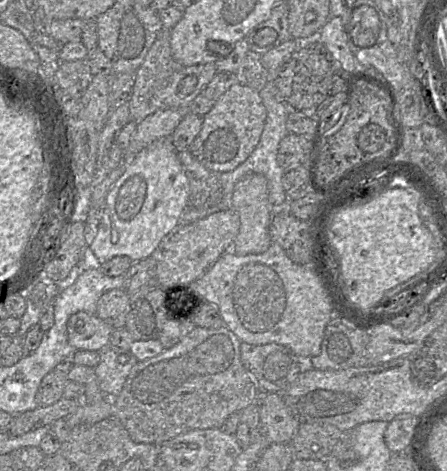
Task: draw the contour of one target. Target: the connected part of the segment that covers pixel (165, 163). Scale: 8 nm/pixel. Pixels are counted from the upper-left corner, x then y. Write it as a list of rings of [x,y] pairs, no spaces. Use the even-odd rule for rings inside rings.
[[[170,139],[156,141],[138,152],[106,196],[96,236],[89,246],[91,261],[103,264],[113,257],[127,256],[132,262],[138,262],[150,257],[162,239],[180,224],[189,194],[188,176]]]

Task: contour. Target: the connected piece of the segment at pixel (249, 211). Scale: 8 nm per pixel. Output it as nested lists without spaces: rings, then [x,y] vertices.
[[[249,173],[239,180],[233,190],[230,207],[238,214],[240,219],[239,232],[230,251],[237,255],[265,252],[272,243],[269,234],[272,204],[270,203],[268,184],[265,176],[257,173]]]

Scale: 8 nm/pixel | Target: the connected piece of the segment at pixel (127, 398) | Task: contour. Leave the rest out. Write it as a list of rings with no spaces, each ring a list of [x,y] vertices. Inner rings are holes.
[[[189,319],[181,322],[180,324],[180,340],[177,344],[169,349],[164,349],[161,354],[153,358],[138,361],[131,369],[124,386],[119,395],[112,399],[114,406],[114,415],[120,420],[122,425],[128,431],[130,437],[137,443],[156,444],[162,445],[163,443],[177,437],[180,434],[186,433],[196,429],[210,429],[219,428],[225,419],[234,412],[240,412],[252,403],[259,400],[258,386],[250,374],[250,372],[243,366],[240,359],[240,346],[241,341],[239,338],[230,331],[226,326],[218,329],[208,329],[195,325]]]

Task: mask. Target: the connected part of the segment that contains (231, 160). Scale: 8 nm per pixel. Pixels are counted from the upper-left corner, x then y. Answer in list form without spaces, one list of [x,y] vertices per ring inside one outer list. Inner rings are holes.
[[[236,83],[224,92],[203,116],[201,130],[188,147],[188,152],[209,170],[222,174],[243,163],[259,142],[266,109],[259,90]]]

